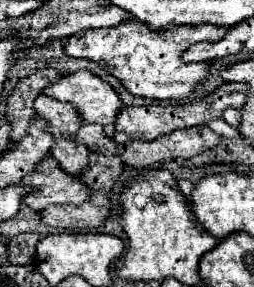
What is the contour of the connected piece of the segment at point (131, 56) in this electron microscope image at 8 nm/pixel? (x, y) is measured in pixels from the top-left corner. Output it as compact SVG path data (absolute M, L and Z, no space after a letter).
M124 20L112 28L76 32L64 44L64 52L70 58L102 62L108 72L116 76L124 84L124 88L134 96L152 100L180 100L190 96L208 76L210 64L182 62L182 52L194 42L200 42L200 26L176 26L172 30L154 32L148 26L142 26L142 22L138 20Z

